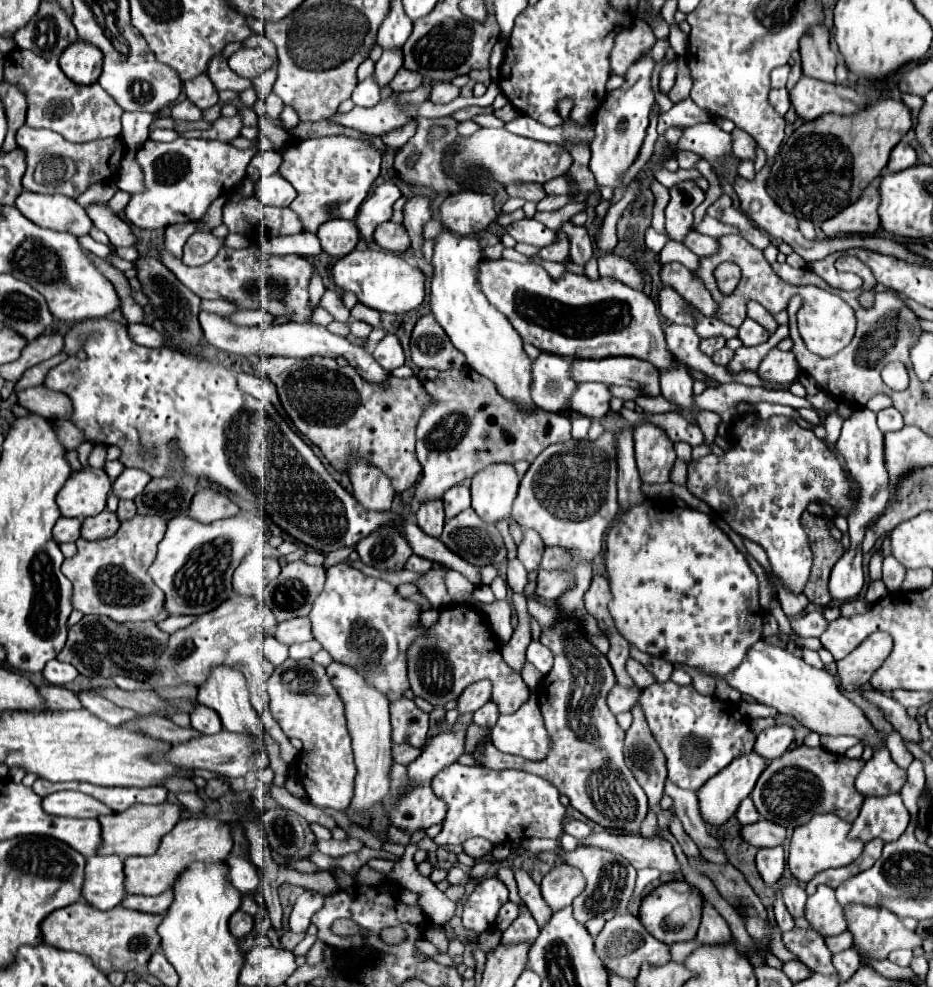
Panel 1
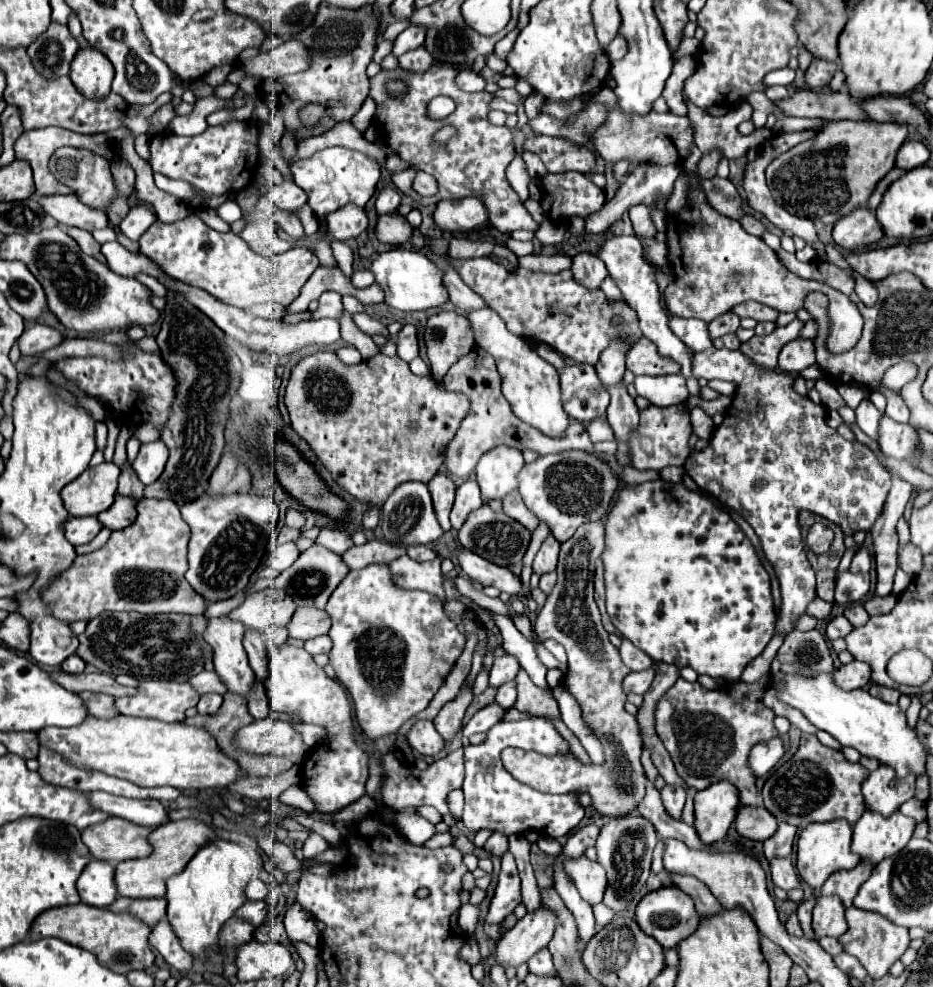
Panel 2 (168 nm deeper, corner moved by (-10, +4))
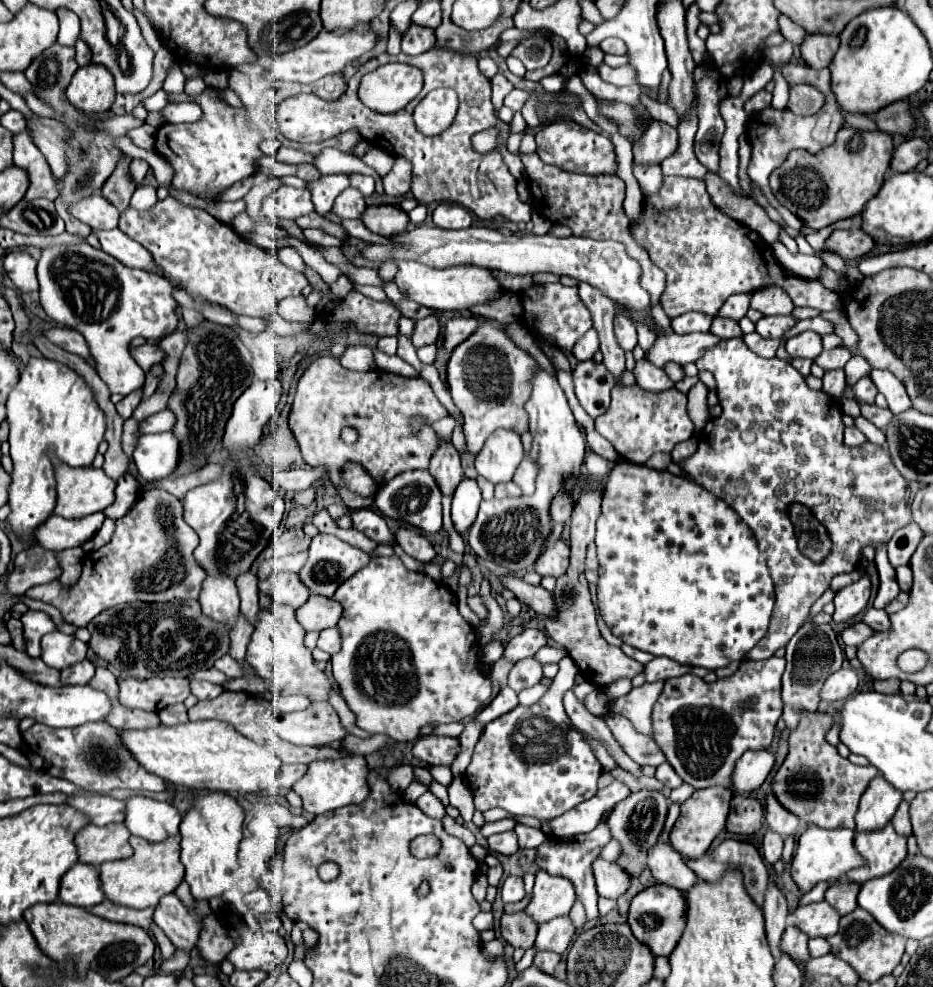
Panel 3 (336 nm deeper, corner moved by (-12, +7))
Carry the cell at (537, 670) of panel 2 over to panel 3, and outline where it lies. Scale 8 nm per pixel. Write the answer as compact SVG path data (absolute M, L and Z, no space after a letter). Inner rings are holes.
M543 646L537 654L535 654L535 658L545 666L545 664L557 664L561 658L565 658L567 654L563 652L563 650L559 650L559 648L555 648L555 646Z

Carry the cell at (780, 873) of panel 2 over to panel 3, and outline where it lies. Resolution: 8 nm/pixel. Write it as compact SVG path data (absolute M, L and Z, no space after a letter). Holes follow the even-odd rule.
M767 830L763 836L763 856L767 864L775 864L777 860L781 860L781 852L783 852L783 838Z

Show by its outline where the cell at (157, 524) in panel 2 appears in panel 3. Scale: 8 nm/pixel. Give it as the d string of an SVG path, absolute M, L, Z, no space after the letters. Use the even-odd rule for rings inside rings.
M161 488L149 490L141 494L127 516L117 520L111 542L87 554L81 578L71 588L53 580L29 588L27 596L53 604L63 620L73 626L87 626L99 612L125 602L199 600L207 574L193 560L197 544L197 532L183 520L181 500Z

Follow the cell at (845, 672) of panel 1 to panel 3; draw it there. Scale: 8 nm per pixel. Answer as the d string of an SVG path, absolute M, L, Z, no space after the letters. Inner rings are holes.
M841 668L835 674L831 674L823 688L821 688L821 700L833 704L849 698L859 686L859 676L853 668Z

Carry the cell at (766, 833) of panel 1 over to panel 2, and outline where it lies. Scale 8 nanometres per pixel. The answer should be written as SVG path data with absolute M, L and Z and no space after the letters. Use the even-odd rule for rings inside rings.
M739 807L735 817L735 829L741 837L753 841L765 841L777 831L777 819L765 807Z

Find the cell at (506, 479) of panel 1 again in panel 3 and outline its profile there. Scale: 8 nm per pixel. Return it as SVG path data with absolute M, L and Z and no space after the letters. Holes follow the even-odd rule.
M499 428L497 432L493 432L493 436L489 436L485 448L475 456L475 468L479 476L487 478L493 484L501 484L513 478L513 472L523 456L525 452L521 438L515 432Z

